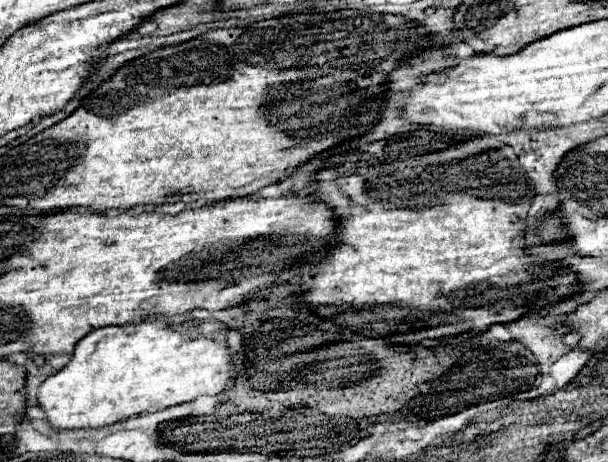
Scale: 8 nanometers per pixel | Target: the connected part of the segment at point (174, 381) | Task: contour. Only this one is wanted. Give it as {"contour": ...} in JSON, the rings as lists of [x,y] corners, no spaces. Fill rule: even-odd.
{"contour":[[[242,307],[228,309],[224,315],[216,315],[214,323],[204,321],[184,323],[184,331],[164,323],[162,319],[140,321],[124,327],[102,327],[88,333],[74,349],[72,361],[60,369],[56,375],[48,377],[38,389],[40,407],[48,415],[48,423],[54,429],[96,429],[118,423],[132,415],[142,415],[150,411],[160,411],[166,407],[188,403],[202,395],[218,395],[226,389],[228,381],[238,375],[238,353],[228,347],[228,329],[242,329]]]}

